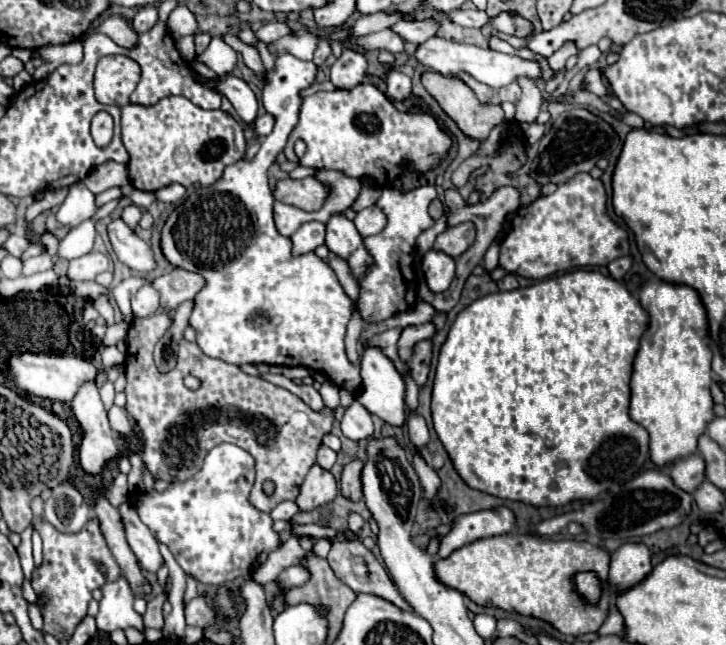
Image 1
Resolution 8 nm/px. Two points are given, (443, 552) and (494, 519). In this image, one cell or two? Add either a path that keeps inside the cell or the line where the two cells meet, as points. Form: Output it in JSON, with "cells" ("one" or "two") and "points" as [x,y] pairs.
{"cells":"one","points":[[465,523],[479,516]]}

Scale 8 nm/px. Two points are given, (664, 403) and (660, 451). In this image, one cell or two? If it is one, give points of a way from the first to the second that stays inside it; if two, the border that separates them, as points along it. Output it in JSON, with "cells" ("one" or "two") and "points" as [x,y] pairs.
{"cells":"one","points":[[657,427]]}

